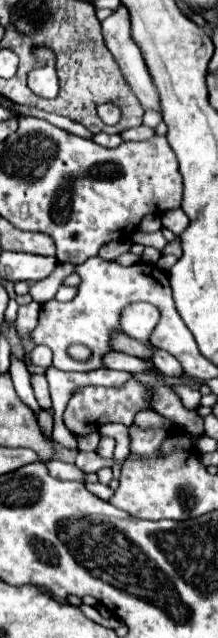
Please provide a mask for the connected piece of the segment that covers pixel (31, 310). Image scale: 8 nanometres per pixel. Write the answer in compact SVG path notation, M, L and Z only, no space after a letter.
M30 302L30 304L18 308L18 318L16 318L16 326L18 326L18 332L20 332L20 336L24 340L24 348L26 348L26 366L28 366L28 370L32 374L44 374L46 371L45 367L32 366L32 362L30 362L30 352L32 352L34 344L28 340L28 334L36 326L38 310L40 310L40 304L38 302Z

